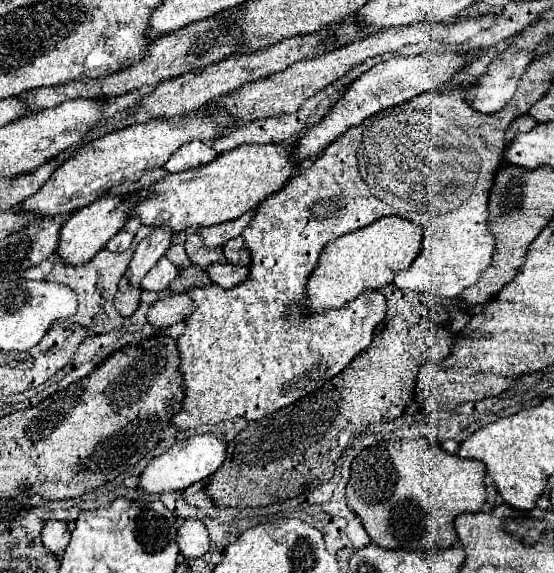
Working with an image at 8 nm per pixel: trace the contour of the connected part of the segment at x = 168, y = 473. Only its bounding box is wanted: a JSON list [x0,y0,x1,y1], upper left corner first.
[139,434,225,494]

